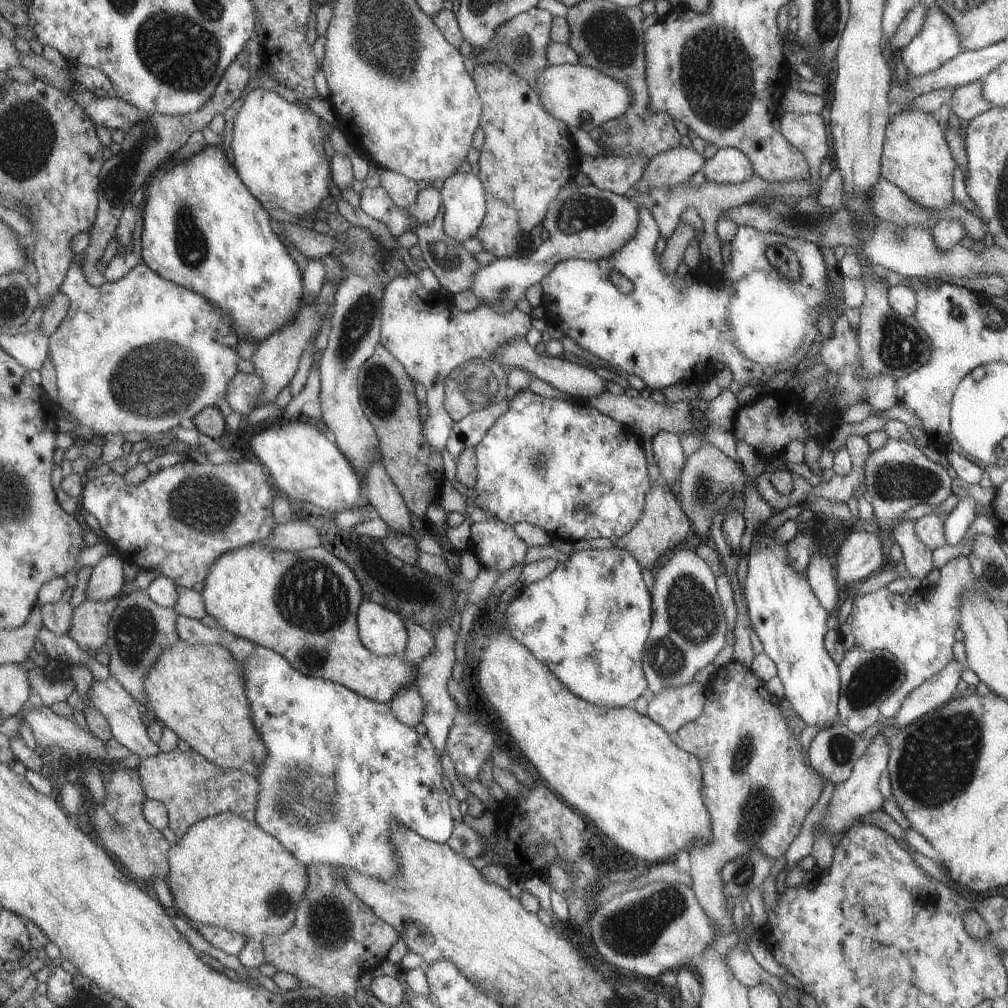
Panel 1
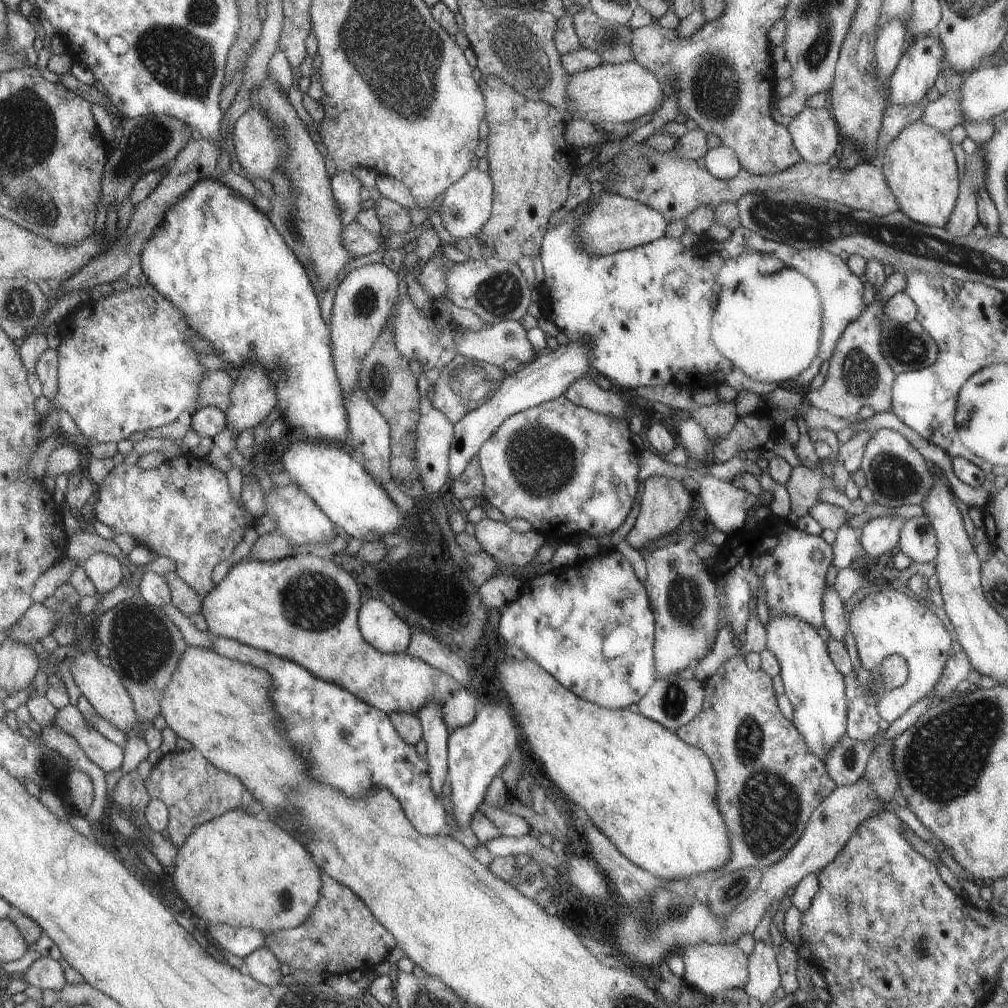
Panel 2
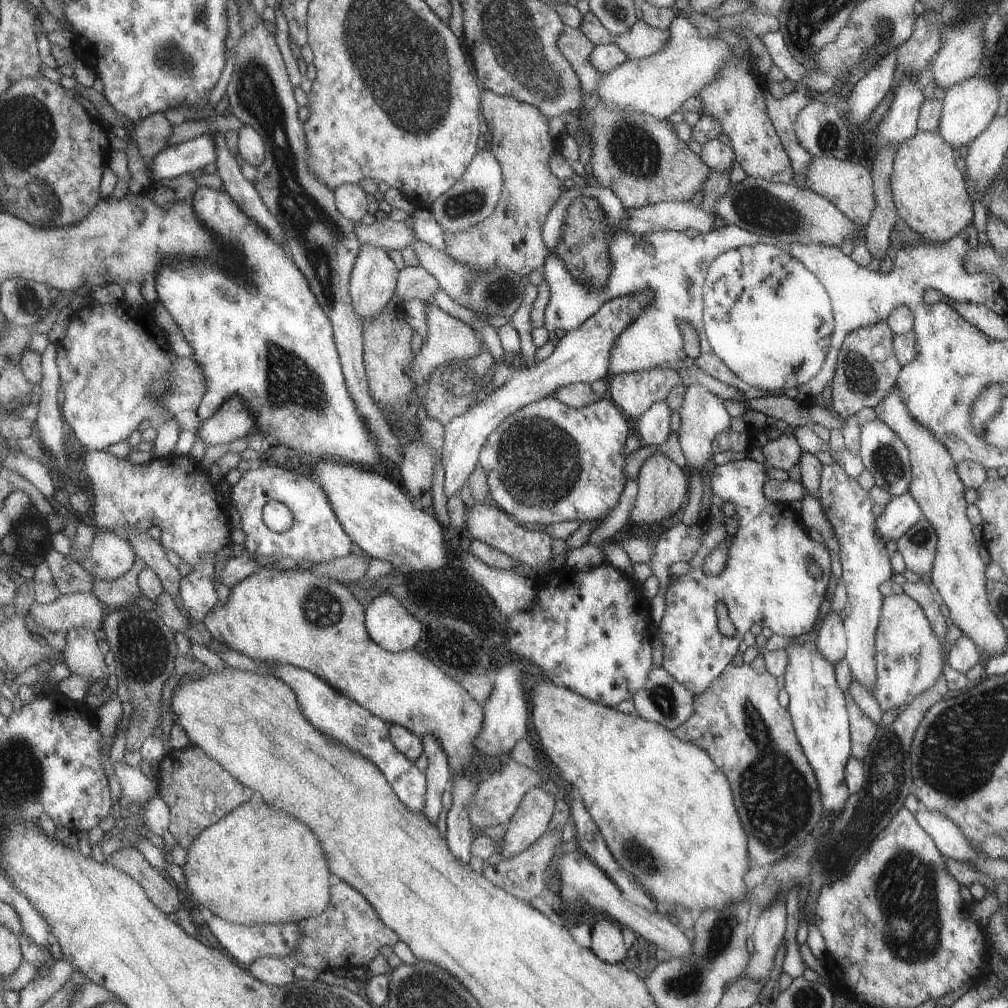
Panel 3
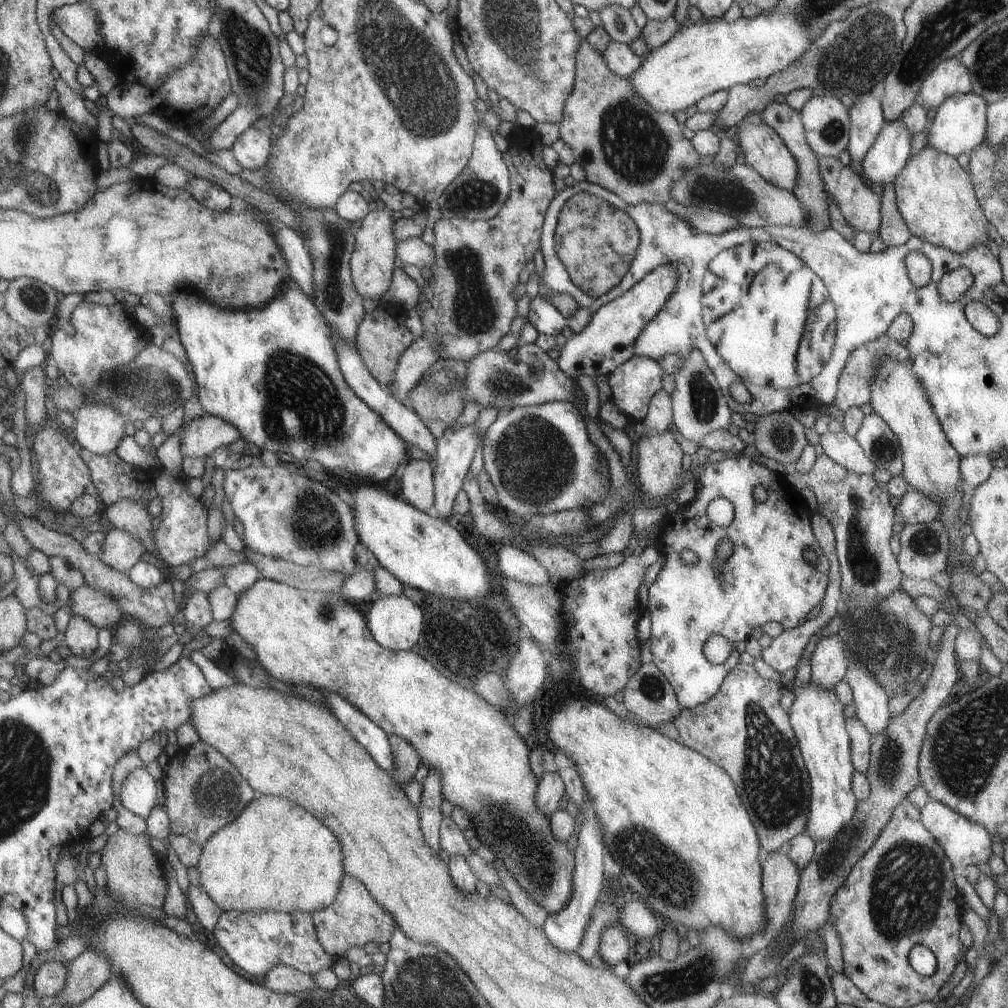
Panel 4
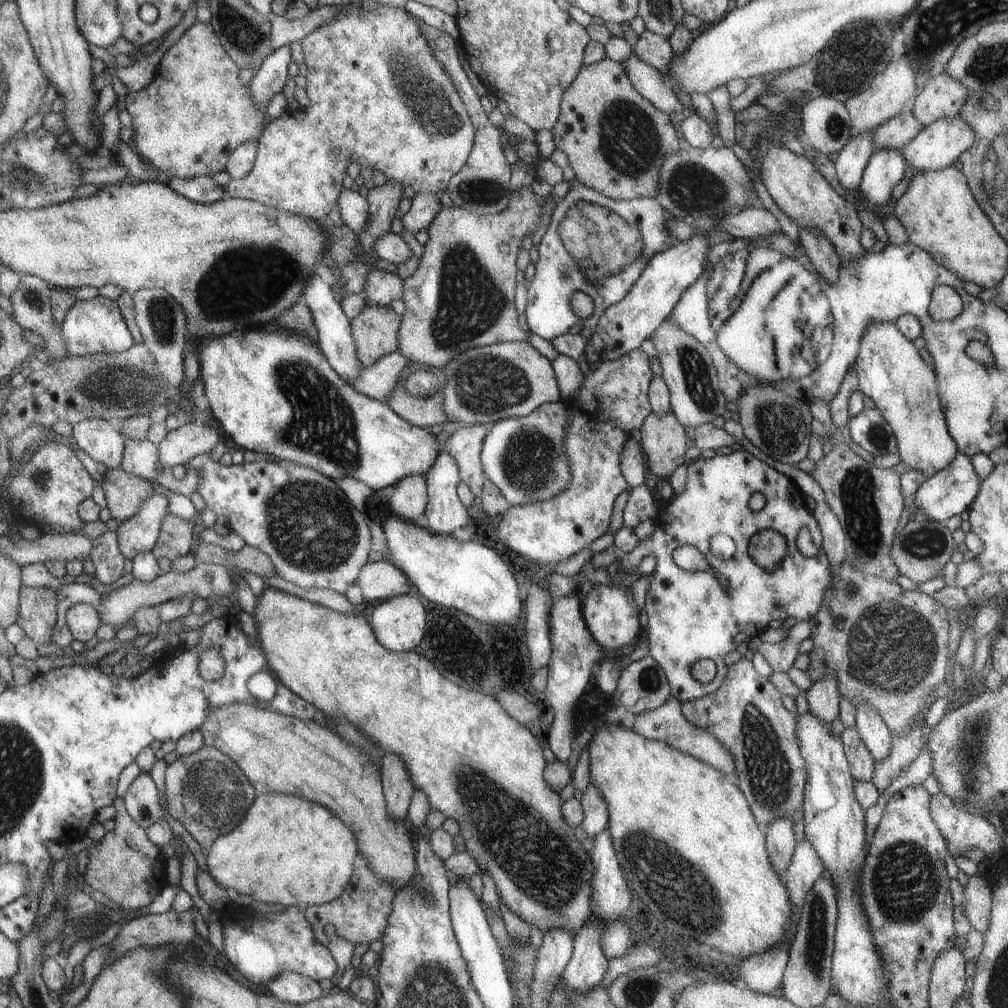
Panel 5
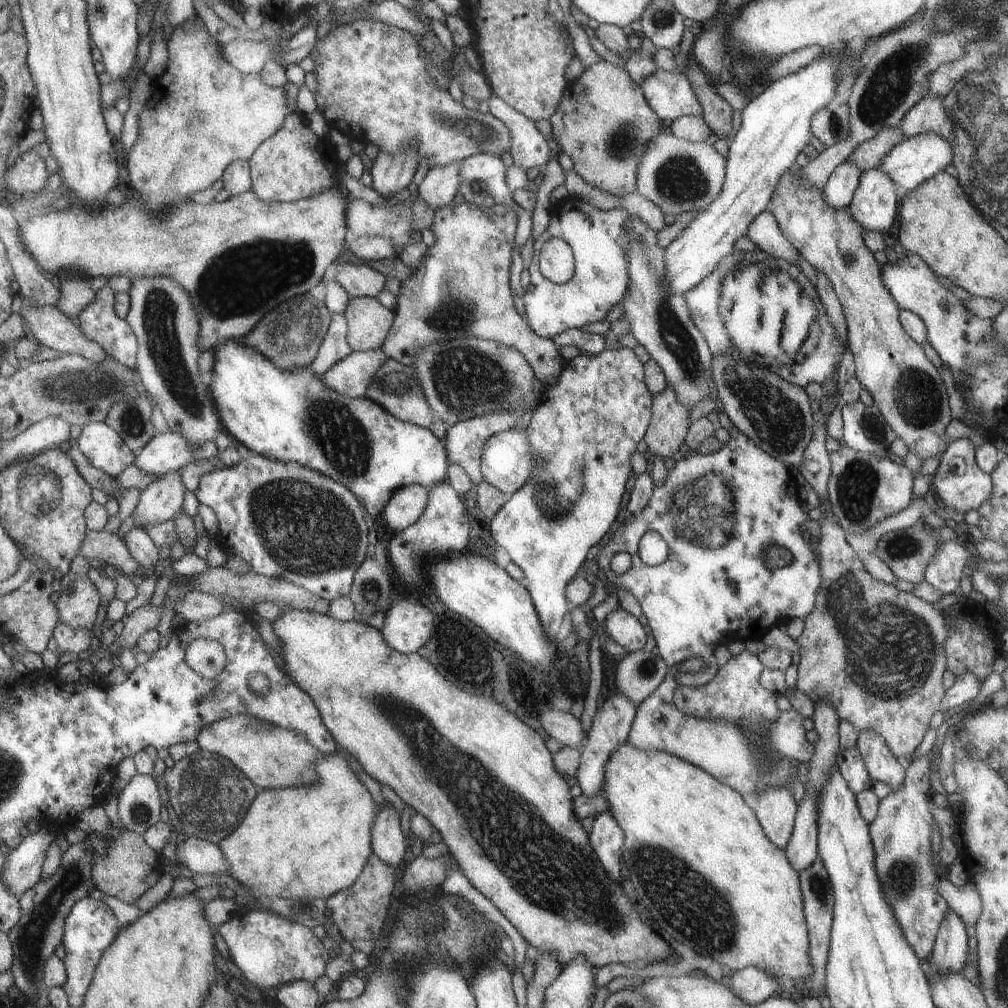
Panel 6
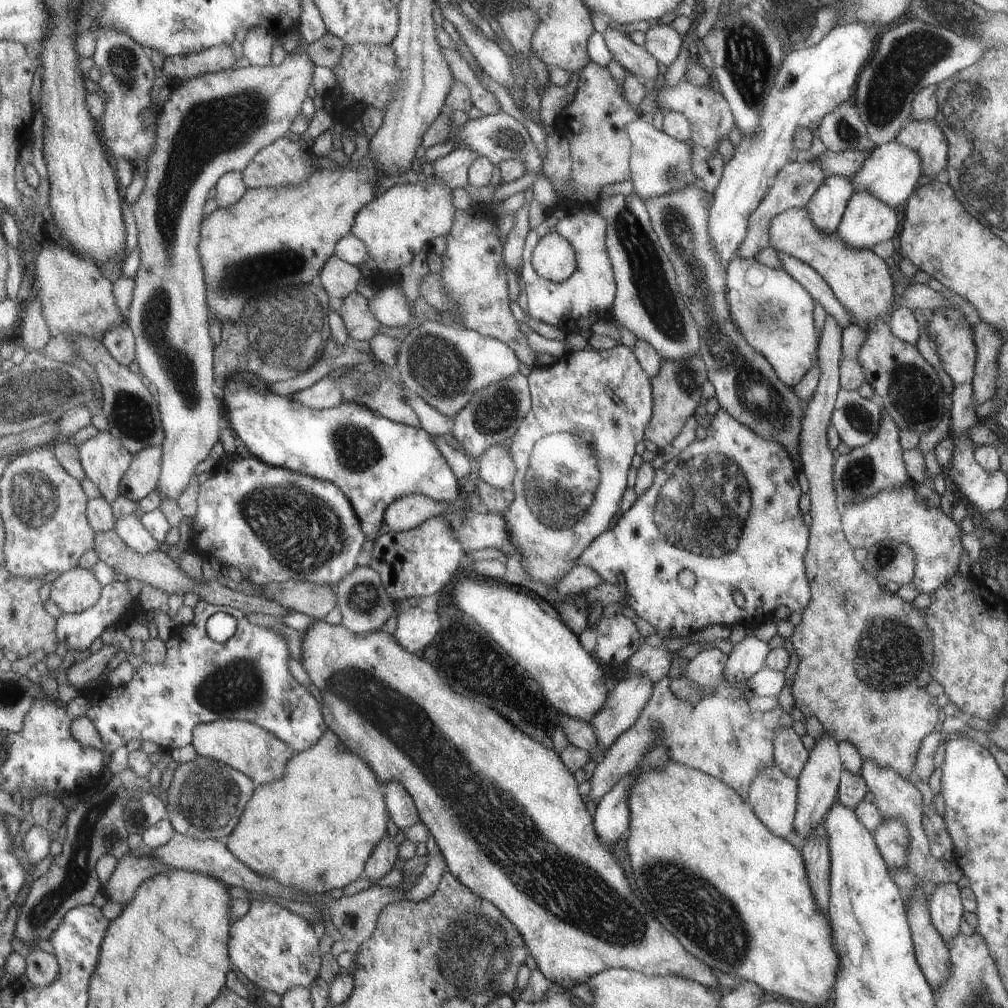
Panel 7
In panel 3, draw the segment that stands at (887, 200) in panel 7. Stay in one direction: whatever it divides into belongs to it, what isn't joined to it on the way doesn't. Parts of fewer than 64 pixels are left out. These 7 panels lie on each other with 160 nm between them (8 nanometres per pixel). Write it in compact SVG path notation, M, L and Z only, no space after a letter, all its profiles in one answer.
M975 74L968 79L953 83L945 90L937 131L941 133L947 144L954 149L967 146L988 127L999 106L998 88L999 86L995 86L987 77Z

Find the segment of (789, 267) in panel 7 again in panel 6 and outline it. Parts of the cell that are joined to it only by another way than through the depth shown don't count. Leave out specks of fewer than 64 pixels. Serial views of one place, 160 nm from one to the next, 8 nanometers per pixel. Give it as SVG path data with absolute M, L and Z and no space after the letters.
M770 209L760 212L751 223L748 224L747 238L755 243L757 248L773 257L773 260L781 258L792 265L797 265L798 252L793 245L781 234L777 221Z

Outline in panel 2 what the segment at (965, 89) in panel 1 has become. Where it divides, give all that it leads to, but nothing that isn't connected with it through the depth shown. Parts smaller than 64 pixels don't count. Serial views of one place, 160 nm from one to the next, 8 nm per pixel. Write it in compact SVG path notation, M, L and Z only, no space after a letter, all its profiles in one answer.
M946 90L934 102L927 102L921 115L921 122L939 129L941 132L951 130L956 124L962 124L962 114L959 112L959 91Z

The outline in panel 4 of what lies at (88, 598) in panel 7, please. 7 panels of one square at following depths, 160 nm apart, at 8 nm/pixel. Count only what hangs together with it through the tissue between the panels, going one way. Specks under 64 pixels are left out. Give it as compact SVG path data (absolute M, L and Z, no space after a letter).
M73 615L69 619L64 640L75 656L90 657L99 648L99 627L88 619Z

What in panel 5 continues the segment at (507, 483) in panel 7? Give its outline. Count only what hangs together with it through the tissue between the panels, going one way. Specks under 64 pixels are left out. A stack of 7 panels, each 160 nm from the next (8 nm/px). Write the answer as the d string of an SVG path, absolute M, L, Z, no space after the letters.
M562 400L541 403L522 417L507 417L489 426L480 448L480 463L485 478L501 491L511 505L546 501L559 495L570 480L570 464L564 455L570 414Z

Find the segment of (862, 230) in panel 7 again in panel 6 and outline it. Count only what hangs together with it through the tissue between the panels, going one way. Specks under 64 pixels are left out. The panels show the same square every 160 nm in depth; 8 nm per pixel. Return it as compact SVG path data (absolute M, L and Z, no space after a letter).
M879 167L865 169L860 174L857 188L848 207L857 224L860 224L863 232L875 231L883 234L883 230L891 226L891 222L893 222L893 218L897 214L895 202L900 197L899 194L895 194L895 185L892 178Z

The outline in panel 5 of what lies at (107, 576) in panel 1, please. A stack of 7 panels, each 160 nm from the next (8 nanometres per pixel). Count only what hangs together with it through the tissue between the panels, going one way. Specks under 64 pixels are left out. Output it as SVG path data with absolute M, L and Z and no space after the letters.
M154 493L142 503L141 510L129 520L119 524L116 530L118 543L125 558L135 560L140 552L152 551L157 544L169 500L163 494Z

